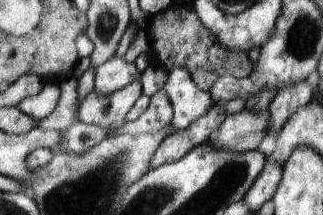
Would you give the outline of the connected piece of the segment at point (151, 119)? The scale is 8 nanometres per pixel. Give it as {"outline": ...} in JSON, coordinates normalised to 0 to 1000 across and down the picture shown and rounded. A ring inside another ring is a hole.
{"outline":[[[508,414],[480,428],[464,460],[458,502],[421,558],[390,563],[341,628],[393,623],[437,628],[480,619],[523,586],[536,553],[536,502]]]}

